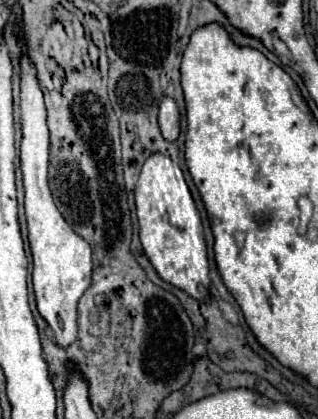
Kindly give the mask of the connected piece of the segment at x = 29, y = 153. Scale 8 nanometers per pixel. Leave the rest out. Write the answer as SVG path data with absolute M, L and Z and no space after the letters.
M21 58L21 170L25 182L25 216L29 230L29 248L33 254L33 290L37 310L55 334L55 342L67 348L77 338L77 302L91 284L91 246L77 236L57 210L47 186L47 156L49 156L49 130L45 122L43 92L35 76L33 64Z

